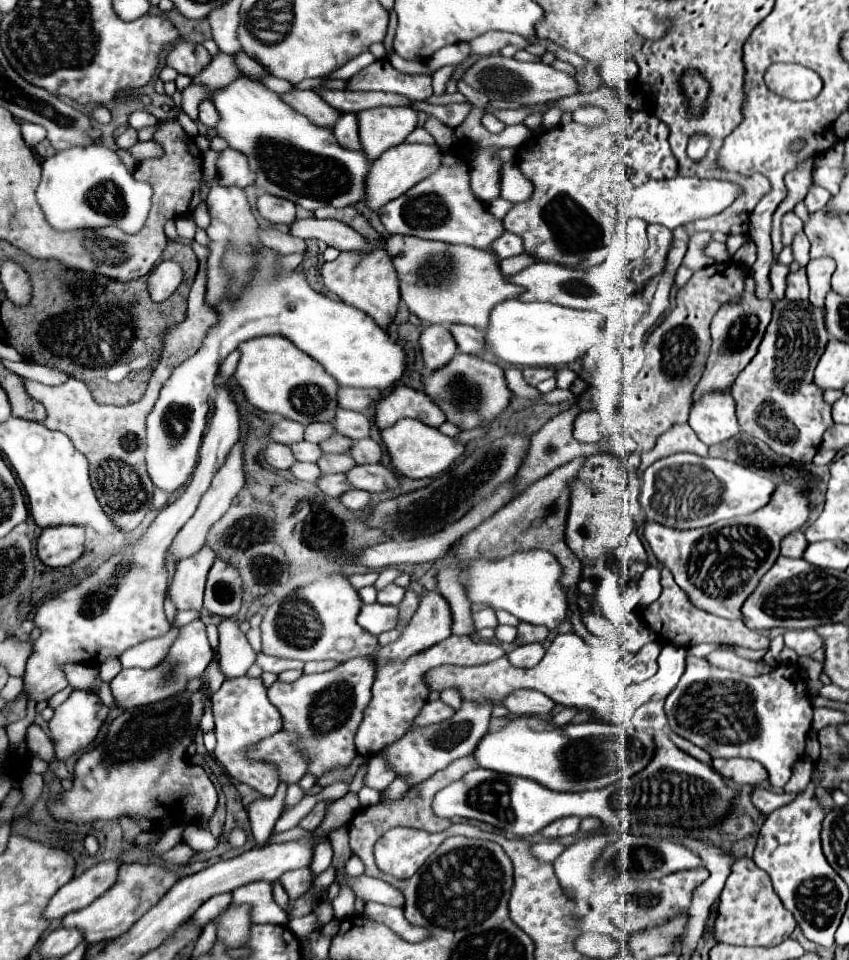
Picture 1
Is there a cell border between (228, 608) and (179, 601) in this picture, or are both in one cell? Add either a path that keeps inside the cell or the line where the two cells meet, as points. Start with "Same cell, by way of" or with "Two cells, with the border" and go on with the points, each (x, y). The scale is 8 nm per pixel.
Two cells, with the border (203, 611), (203, 596), (205, 593), (207, 576), (210, 572), (210, 569), (212, 568), (212, 565), (214, 564), (214, 561), (217, 558)

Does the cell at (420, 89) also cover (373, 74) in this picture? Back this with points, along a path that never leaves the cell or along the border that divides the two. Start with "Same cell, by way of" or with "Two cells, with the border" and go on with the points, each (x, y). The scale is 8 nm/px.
Same cell, by way of (397, 86)

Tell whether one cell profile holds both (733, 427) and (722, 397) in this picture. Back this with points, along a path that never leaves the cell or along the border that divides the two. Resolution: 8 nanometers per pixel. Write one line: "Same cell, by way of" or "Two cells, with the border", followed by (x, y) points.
Same cell, by way of (717, 413)

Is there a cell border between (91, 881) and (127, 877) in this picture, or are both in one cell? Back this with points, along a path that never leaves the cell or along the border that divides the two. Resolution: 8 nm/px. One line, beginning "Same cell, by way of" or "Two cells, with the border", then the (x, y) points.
Two cells, with the border (61, 920), (68, 913), (80, 911), (80, 909), (87, 907), (94, 899), (101, 897), (104, 891), (110, 889), (115, 883), (119, 866), (122, 864)

